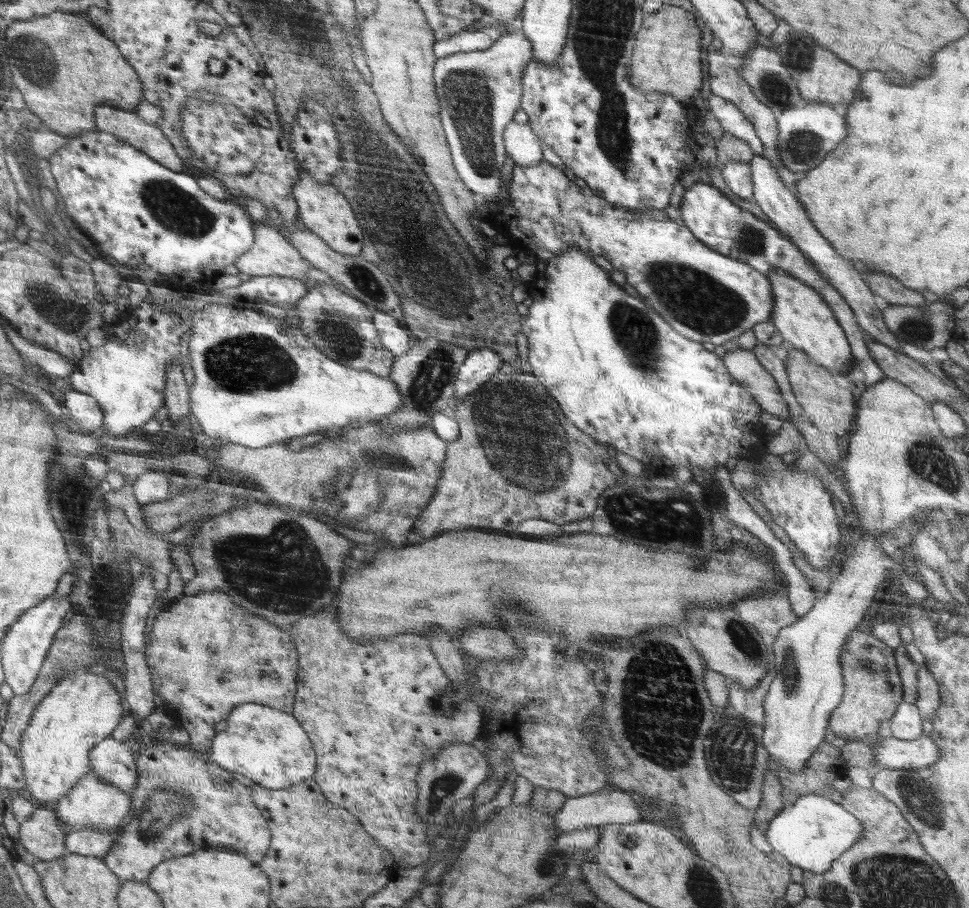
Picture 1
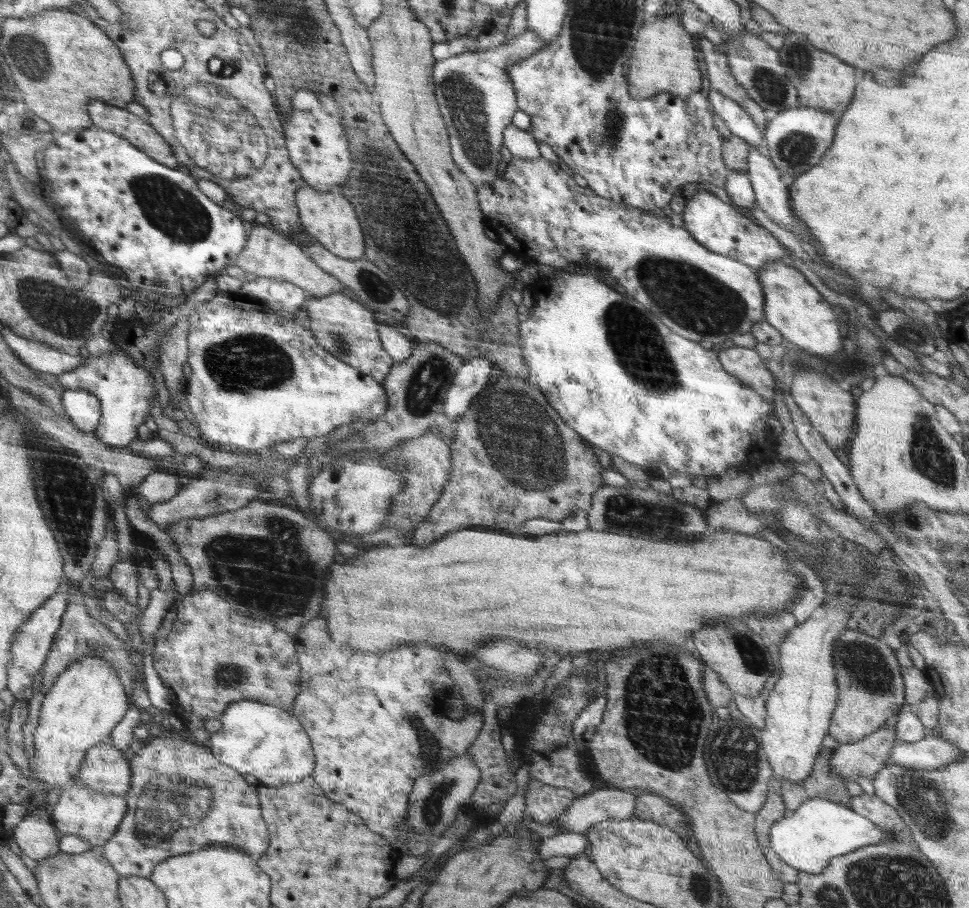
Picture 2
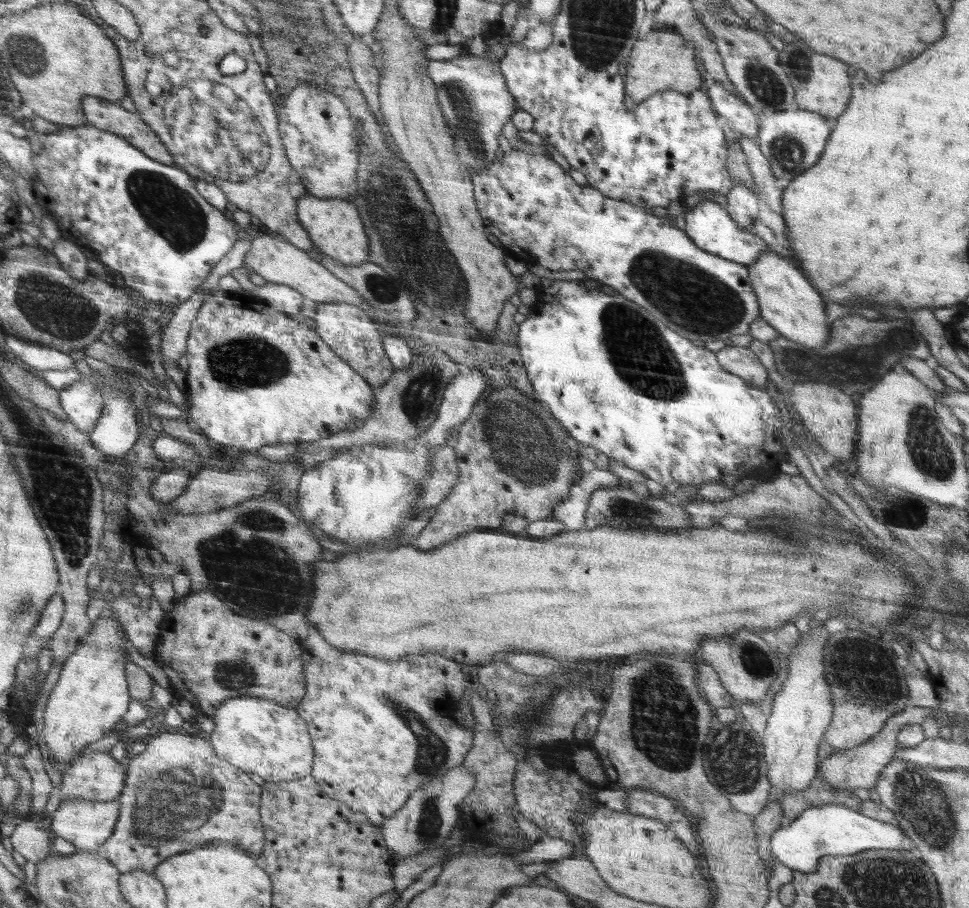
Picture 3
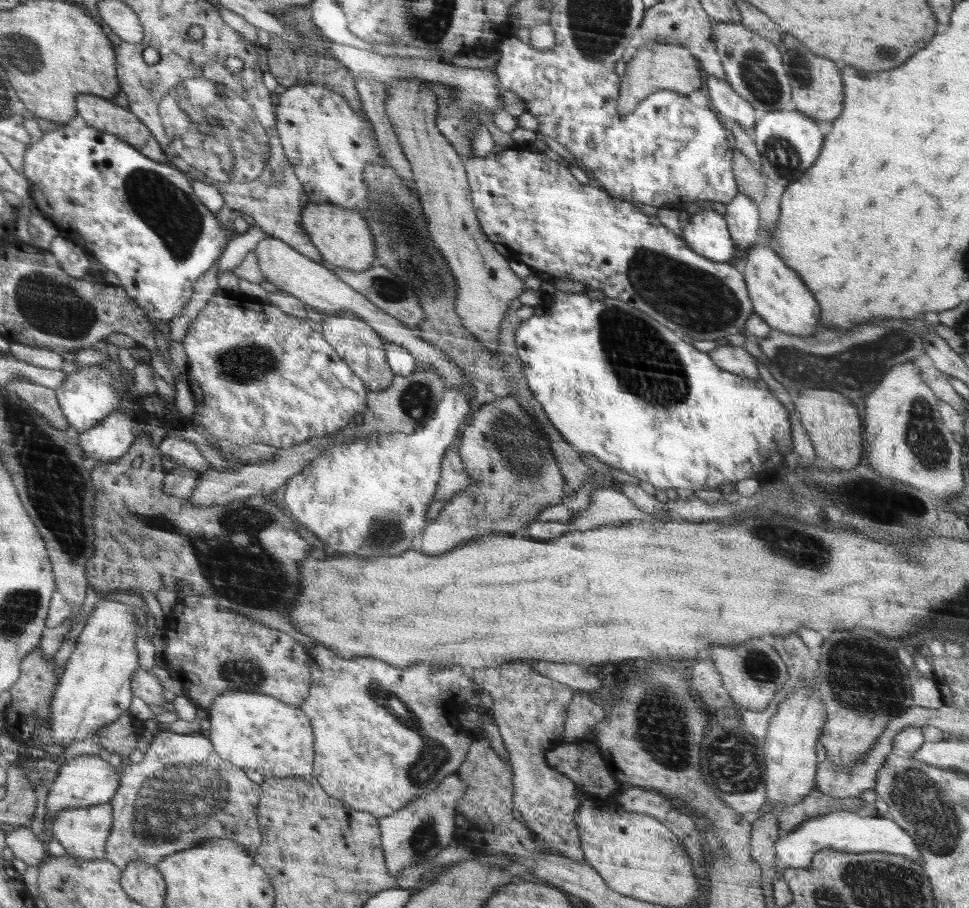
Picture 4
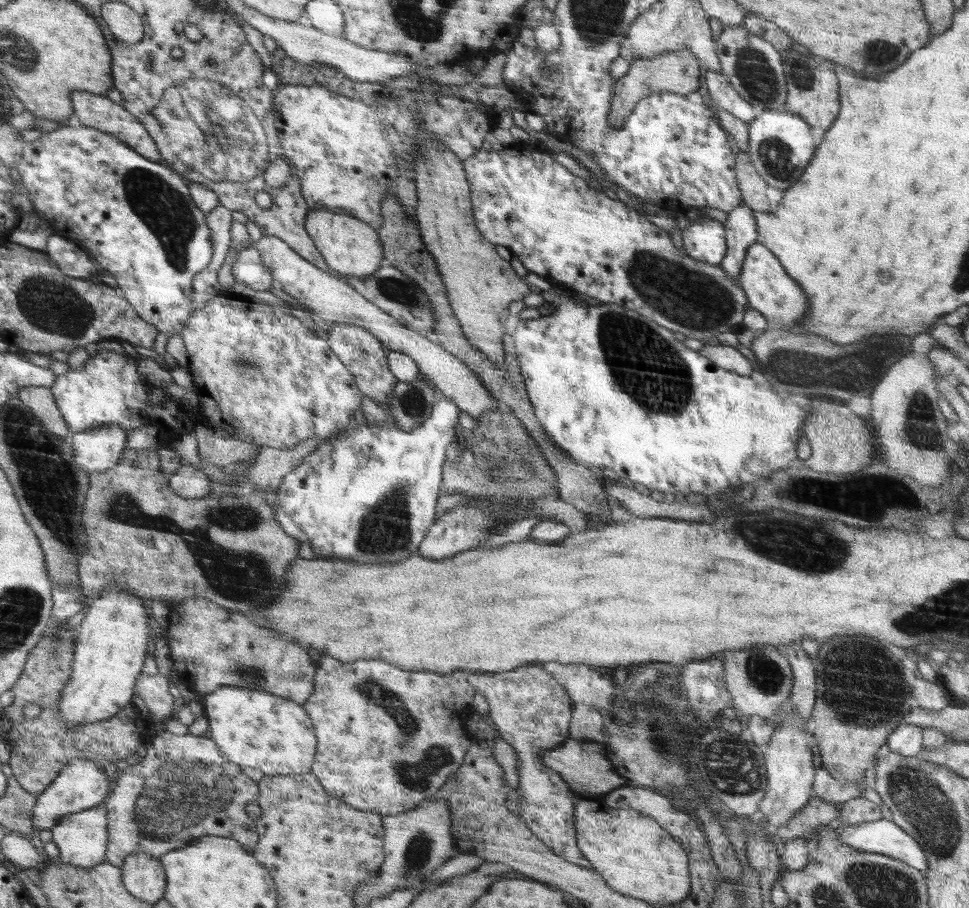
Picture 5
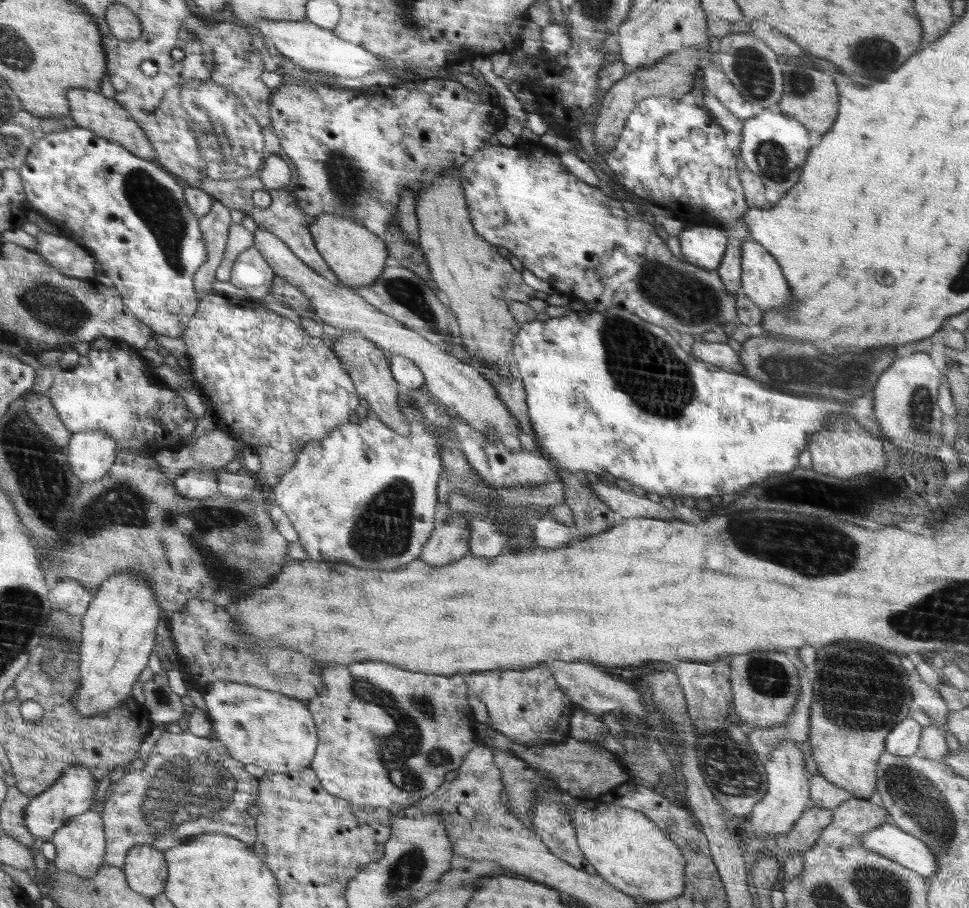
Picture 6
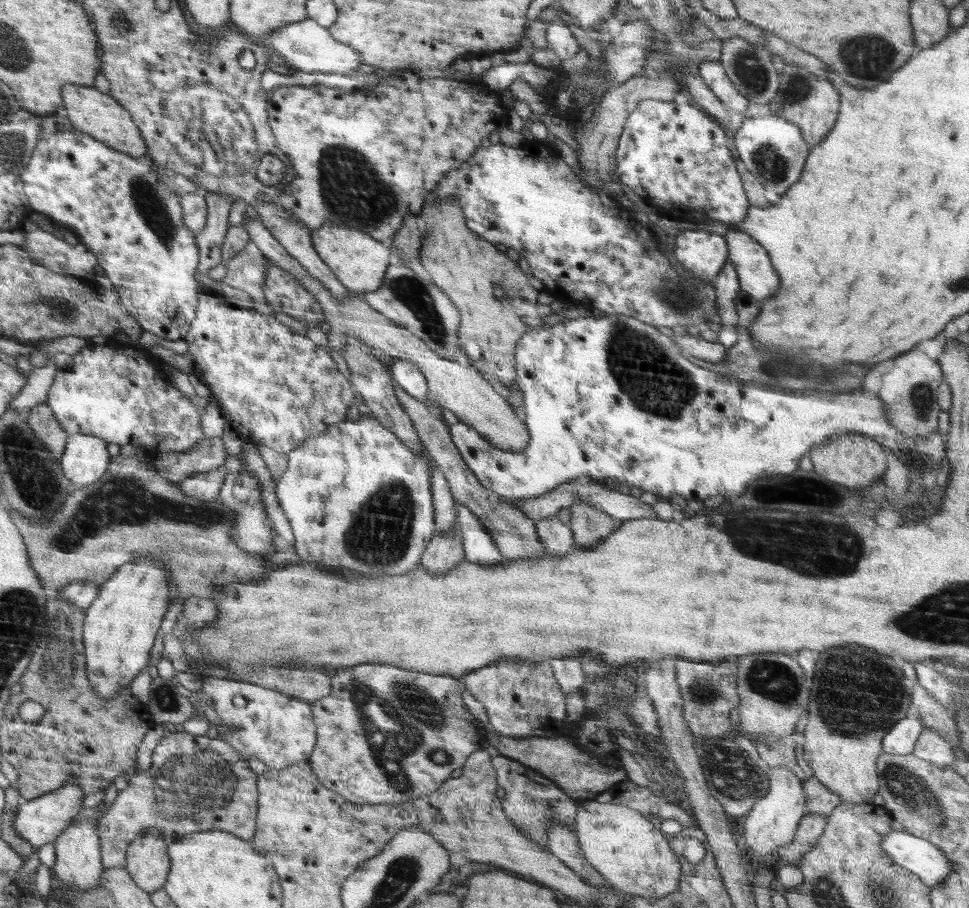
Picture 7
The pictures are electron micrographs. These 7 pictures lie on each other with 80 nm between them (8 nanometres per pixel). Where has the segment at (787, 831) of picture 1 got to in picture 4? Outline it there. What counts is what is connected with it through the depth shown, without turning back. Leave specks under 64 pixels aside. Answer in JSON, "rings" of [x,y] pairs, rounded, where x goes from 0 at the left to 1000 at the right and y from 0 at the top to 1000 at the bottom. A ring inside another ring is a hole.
{"rings":[[[873,892],[858,893],[850,899],[837,899],[817,916],[807,917],[807,922],[800,926],[798,933],[805,954],[817,957],[831,957],[840,941],[848,935],[883,941],[900,937],[929,941],[943,948],[949,948],[947,945],[950,943],[941,922],[923,904],[909,899]]]}

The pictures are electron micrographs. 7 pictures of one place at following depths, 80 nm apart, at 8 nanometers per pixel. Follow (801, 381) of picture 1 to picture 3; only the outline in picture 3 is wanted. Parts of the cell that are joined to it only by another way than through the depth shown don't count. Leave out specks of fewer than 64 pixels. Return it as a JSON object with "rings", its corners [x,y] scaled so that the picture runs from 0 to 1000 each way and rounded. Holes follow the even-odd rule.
{"rings":[[[842,420],[821,421],[817,423],[814,439],[816,445],[827,459],[829,469],[835,474],[842,489],[851,496],[853,500],[859,500],[861,504],[875,509],[883,501],[883,486],[885,485],[883,447],[879,437],[875,436],[862,425]]]}

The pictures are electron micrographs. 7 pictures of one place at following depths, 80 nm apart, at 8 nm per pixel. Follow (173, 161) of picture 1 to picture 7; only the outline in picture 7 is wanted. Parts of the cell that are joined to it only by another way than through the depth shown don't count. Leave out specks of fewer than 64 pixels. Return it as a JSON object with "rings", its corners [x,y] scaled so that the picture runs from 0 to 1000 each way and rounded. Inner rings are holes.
{"rings":[[[72,94],[65,96],[65,119],[68,120],[70,132],[77,143],[89,145],[97,153],[111,159],[129,170],[141,175],[153,175],[153,161],[151,154],[139,138],[135,124],[114,104],[99,99],[98,96]]]}

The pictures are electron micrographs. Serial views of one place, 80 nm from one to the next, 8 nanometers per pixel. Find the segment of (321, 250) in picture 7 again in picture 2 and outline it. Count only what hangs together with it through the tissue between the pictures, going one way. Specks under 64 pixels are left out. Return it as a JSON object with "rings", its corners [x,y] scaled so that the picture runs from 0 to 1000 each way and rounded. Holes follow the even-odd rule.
{"rings":[[[317,203],[305,213],[304,219],[308,224],[313,253],[318,261],[325,262],[347,282],[359,285],[374,284],[378,278],[378,263],[374,247],[366,235],[365,225],[360,219],[349,210],[328,210]]]}

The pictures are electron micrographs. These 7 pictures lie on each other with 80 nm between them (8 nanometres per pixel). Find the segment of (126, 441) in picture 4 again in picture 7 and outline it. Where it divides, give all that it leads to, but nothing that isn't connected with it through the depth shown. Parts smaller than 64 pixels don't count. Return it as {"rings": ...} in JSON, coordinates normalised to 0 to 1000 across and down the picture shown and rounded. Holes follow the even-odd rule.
{"rings":[[[94,478],[71,479],[61,510],[77,539],[97,534],[110,520],[117,504],[109,494],[110,488]]]}

